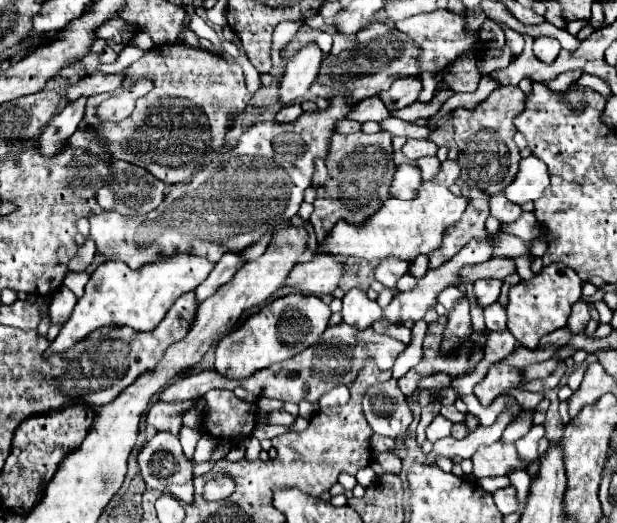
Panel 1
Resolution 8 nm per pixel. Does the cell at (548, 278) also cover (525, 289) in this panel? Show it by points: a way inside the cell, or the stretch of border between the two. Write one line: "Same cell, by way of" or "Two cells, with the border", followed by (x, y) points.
Same cell, by way of (537, 291)

